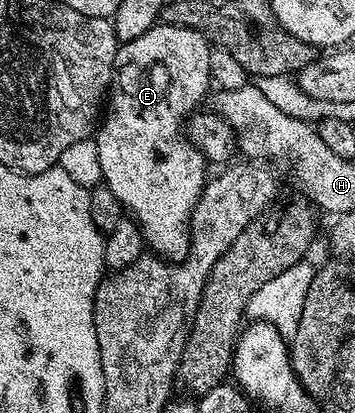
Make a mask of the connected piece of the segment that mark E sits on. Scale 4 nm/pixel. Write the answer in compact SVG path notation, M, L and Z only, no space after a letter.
M163 22L153 24L150 30L146 30L146 34L138 34L138 38L123 41L116 49L116 61L112 67L112 87L110 89L112 109L109 112L107 109L103 113L102 119L94 132L94 139L98 146L98 163L102 166L102 184L114 192L118 201L130 213L131 219L136 221L145 245L149 249L153 248L162 259L172 260L168 262L179 262L188 257L188 221L192 218L192 211L206 183L206 175L204 176L204 168L206 169L205 158L186 139L185 123L189 116L201 107L202 104L200 103L204 100L204 94L208 88L210 89L210 81L212 79L212 71L210 70L211 53L210 41L205 33L193 28L186 28L177 24L165 24Z

